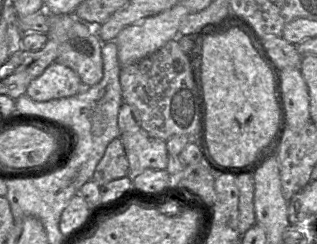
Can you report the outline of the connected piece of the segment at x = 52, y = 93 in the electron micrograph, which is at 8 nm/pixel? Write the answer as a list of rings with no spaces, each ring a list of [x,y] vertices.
[[[53,62],[30,82],[26,95],[34,101],[50,101],[74,96],[82,89],[83,83],[74,70]]]

